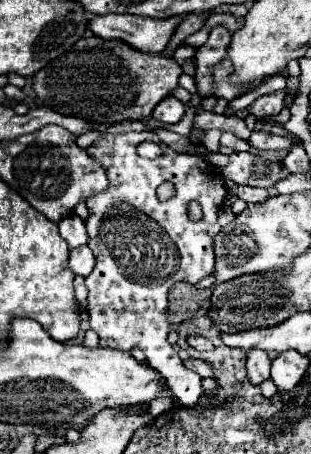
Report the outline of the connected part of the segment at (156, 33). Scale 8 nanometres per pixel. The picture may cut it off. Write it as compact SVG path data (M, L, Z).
M88 16L88 30L102 40L122 40L128 46L158 54L166 48L172 32L184 20L184 16L168 20L146 20L140 16Z

